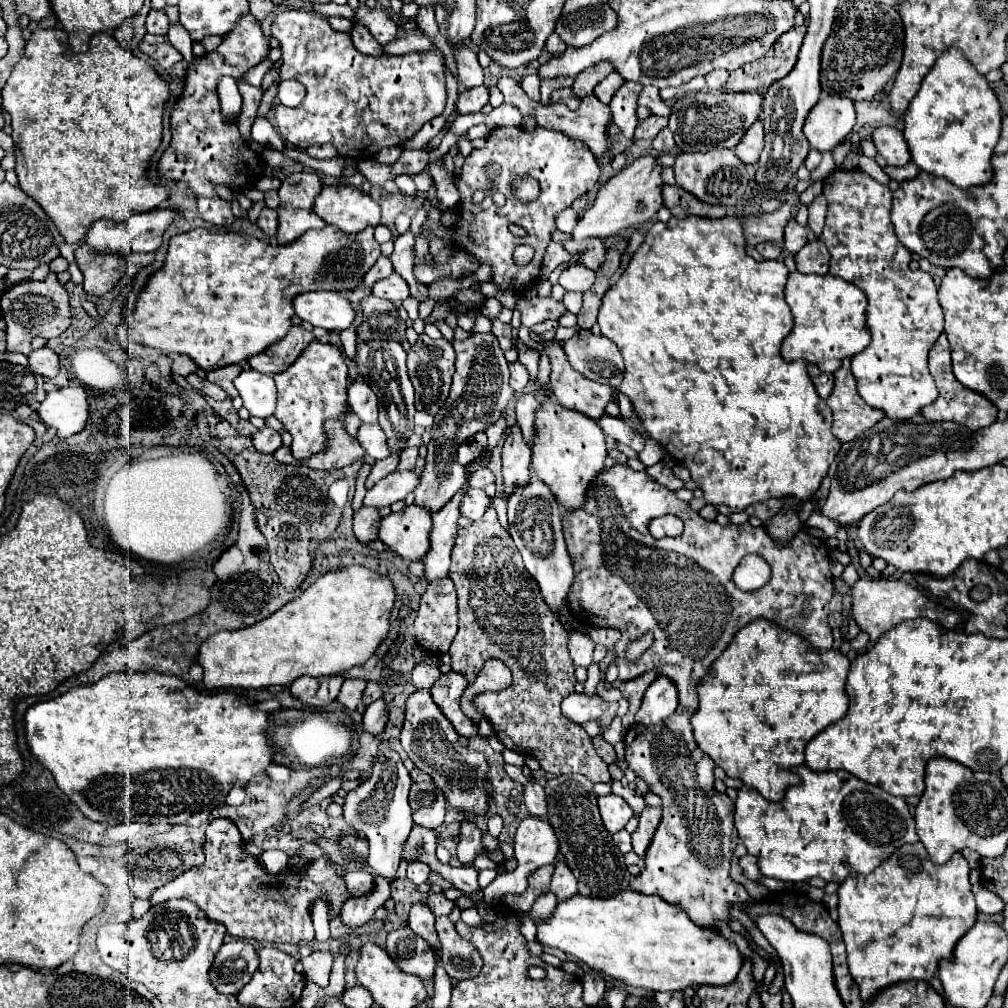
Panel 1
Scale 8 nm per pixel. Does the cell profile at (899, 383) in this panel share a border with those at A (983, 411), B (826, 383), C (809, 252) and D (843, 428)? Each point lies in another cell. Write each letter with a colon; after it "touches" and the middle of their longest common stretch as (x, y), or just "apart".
A: touches (931, 374)
B: apart
C: touches (827, 251)
D: touches (859, 394)

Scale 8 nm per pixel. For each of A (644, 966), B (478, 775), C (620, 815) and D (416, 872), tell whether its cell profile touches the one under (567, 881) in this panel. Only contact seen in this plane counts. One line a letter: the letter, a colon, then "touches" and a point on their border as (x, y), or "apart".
A: touches (568, 897)
B: apart
C: apart
D: apart

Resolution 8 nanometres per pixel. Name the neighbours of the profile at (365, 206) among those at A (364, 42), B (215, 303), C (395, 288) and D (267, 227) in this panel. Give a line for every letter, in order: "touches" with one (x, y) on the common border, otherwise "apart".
A: apart
B: touches (346, 231)
C: apart
D: apart

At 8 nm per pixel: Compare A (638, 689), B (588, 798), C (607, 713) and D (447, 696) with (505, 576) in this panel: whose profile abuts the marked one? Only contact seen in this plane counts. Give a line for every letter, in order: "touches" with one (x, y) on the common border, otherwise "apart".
A: apart
B: touches (573, 773)
C: touches (563, 713)
D: touches (461, 673)

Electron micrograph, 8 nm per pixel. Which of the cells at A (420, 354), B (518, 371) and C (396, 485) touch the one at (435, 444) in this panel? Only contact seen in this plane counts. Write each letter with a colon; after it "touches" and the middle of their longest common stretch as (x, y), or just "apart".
A: touches (451, 380)
B: touches (508, 379)
C: touches (417, 483)

